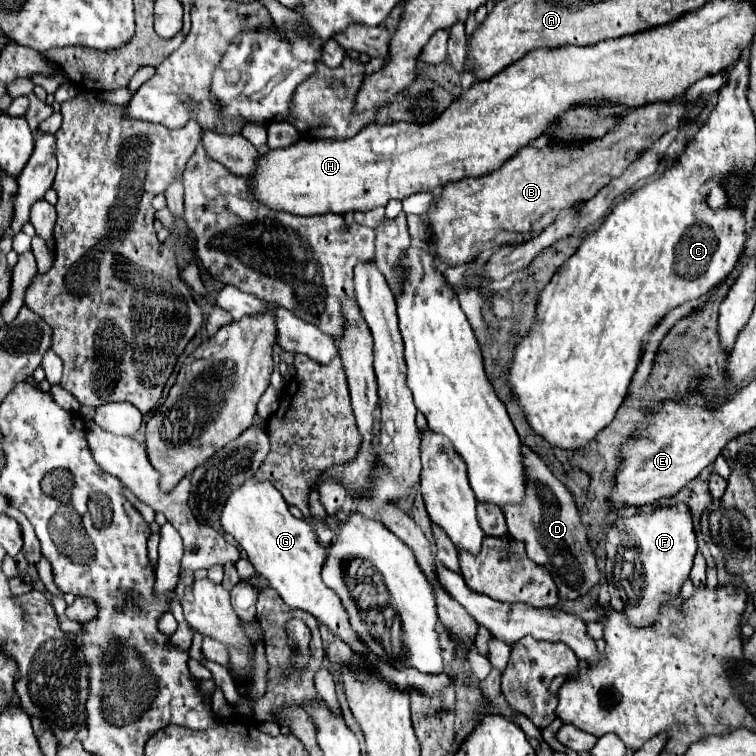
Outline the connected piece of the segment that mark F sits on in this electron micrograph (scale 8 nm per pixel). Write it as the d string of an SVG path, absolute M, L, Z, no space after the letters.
M684 502L660 508L642 508L634 516L620 516L606 534L606 580L610 606L614 610L622 610L632 626L640 628L654 624L660 612L660 602L680 594L680 586L692 570L694 554L696 534L690 510Z

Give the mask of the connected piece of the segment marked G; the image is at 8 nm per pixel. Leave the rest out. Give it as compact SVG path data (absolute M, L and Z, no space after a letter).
M248 478L240 490L228 496L220 516L220 524L222 530L228 532L246 552L246 556L252 558L254 568L268 580L270 588L274 588L290 608L312 614L318 624L324 624L328 628L330 634L344 640L356 656L366 656L368 648L350 626L340 598L320 578L328 548L318 542L316 532L310 524L306 524L306 520L298 520L290 514L282 494L270 482Z

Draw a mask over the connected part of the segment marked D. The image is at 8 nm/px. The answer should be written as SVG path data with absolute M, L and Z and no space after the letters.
M522 446L522 464L528 490L522 504L504 506L508 532L512 538L524 542L530 560L546 566L552 572L560 598L576 600L600 582L600 570L596 568L596 558L588 544L586 528L580 522L580 514L576 510L572 494L548 470L544 460L528 446Z

